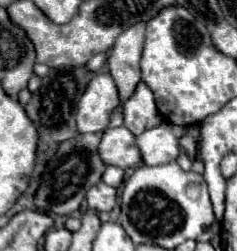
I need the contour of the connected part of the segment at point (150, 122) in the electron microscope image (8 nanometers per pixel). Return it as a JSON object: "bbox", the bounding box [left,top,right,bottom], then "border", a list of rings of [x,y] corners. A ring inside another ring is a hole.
{"bbox":[122,82,162,136],"border":[[[140,82],[136,86],[136,92],[132,94],[132,98],[128,98],[122,104],[122,112],[124,112],[124,126],[136,136],[142,134],[144,130],[150,130],[162,124],[162,116],[156,108],[154,94],[146,86],[146,82]]]}

